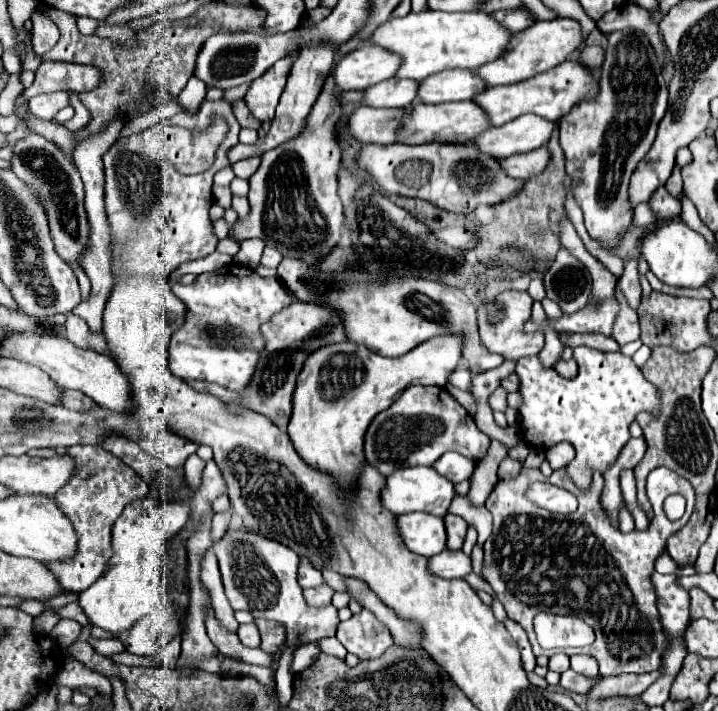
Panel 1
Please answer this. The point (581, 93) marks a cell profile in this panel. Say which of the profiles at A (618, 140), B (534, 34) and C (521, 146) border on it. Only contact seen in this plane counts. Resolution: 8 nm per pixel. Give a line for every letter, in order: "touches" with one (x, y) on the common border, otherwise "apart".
A: touches (583, 101)
B: touches (532, 75)
C: touches (522, 115)

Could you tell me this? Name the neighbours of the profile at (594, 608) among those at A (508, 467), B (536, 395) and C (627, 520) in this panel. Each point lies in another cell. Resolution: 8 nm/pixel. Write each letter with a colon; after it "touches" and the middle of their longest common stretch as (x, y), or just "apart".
A: touches (512, 477)
B: touches (570, 476)
C: touches (625, 532)

